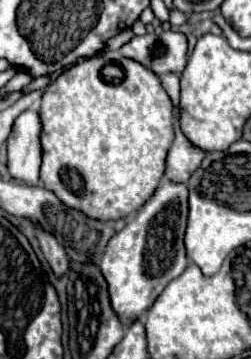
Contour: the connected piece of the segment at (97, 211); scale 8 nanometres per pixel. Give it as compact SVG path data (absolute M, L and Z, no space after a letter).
M97 55L97 57L91 57L91 59L85 59L77 65L73 65L71 69L63 71L45 91L43 91L41 97L41 107L39 109L39 117L41 120L41 149L42 149L42 162L41 162L41 181L45 185L45 189L53 191L67 207L73 207L73 209L79 209L83 211L87 217L93 217L93 219L101 219L101 221L117 221L121 217L127 217L127 215L133 215L135 211L139 211L147 199L153 195L155 187L159 185L161 177L163 177L163 171L165 171L165 157L167 157L167 151L173 143L173 103L167 95L167 91L163 89L159 77L151 71L151 69L145 69L141 63L133 61L133 59L113 59L109 55Z

